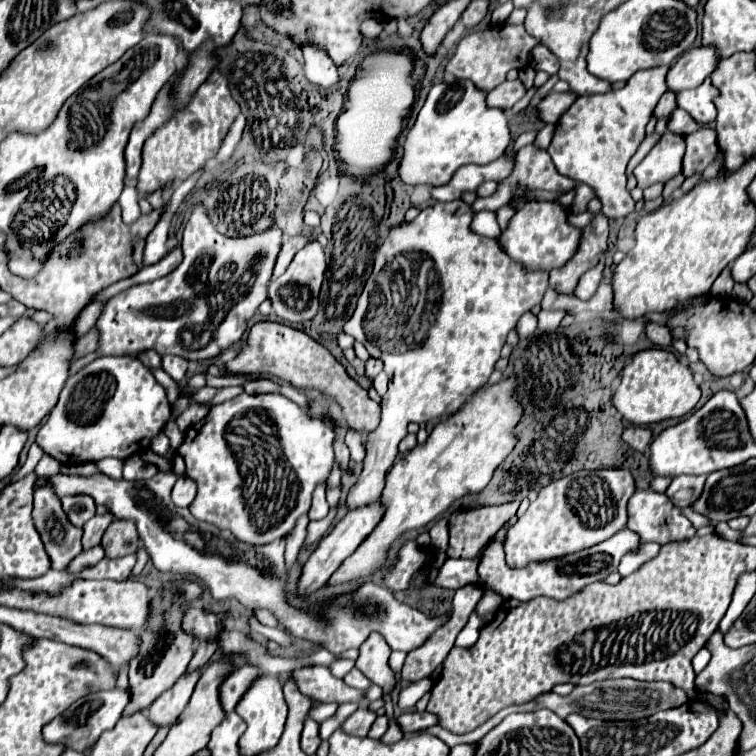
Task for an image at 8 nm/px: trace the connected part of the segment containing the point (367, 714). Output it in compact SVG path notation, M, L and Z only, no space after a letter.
M358 707L344 723L342 723L342 729L350 735L356 735L356 737L366 737L372 723L376 721L376 713L370 711L368 707Z

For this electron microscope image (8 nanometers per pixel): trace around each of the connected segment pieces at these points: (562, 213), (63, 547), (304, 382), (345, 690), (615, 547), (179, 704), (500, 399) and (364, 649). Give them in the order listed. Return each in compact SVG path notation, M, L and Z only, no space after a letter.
M548 201L526 203L522 209L516 211L512 221L508 223L508 229L502 231L502 235L498 237L500 247L514 261L528 265L528 269L544 269L544 271L556 269L564 265L564 261L572 257L572 253L576 253L576 245L580 243L580 229L570 227L566 223L568 213L570 211L566 207Z
M40 487L34 491L34 525L36 525L36 531L40 533L42 537L42 543L44 543L44 549L50 557L50 569L54 571L64 571L68 567L68 563L82 551L82 529L74 527L66 513L62 511L62 505L60 501L56 501L56 497L52 497L52 491L48 487Z
M270 321L256 323L248 333L248 343L242 347L242 351L238 353L236 359L226 363L226 369L234 375L260 373L260 375L284 379L298 389L300 387L316 389L322 395L328 395L336 403L340 403L340 407L344 409L348 427L352 431L370 433L372 429L376 429L376 425L380 421L380 405L368 397L366 389L362 389L346 373L346 369L332 357L332 353L328 349L324 349L320 343L316 343L314 339L310 339L306 333L292 329L288 325L270 323Z
M308 665L302 669L294 669L288 673L280 673L280 683L284 685L288 679L296 683L300 693L310 697L318 703L362 703L364 691L348 687L342 679L336 679L328 667L322 665Z
M506 527L500 529L492 537L492 541L486 545L486 549L482 547L482 551L474 559L446 559L444 565L438 569L434 585L440 589L454 589L456 591L456 589L470 583L470 585L478 585L482 589L496 591L504 599L512 597L518 601L528 601L528 599L538 597L538 595L552 597L552 599L564 599L564 597L570 597L572 593L580 591L584 585L602 581L606 575L614 573L616 565L620 563L624 553L628 553L640 545L636 533L632 533L630 529L622 529L620 533L616 533L614 537L606 539L598 545L570 553L566 557L550 559L550 561L532 561L526 567L510 569L506 559L504 559L504 551L500 547L506 541L506 531L508 531Z
M200 669L184 673L168 691L164 691L150 707L148 707L148 717L156 721L156 725L172 725L176 717L184 711L184 707L190 701L190 695L200 679Z
M512 375L500 379L496 385L474 391L464 407L448 415L446 421L440 421L432 429L426 443L416 445L410 453L394 463L386 475L386 487L382 491L382 501L386 505L382 521L338 567L328 581L330 585L350 579L364 579L376 573L386 561L386 549L398 535L410 529L426 527L432 519L438 519L442 513L446 513L452 503L468 493L482 491L490 483L494 469L518 443L514 429L522 419L524 409L516 399L516 385L518 379Z
M372 633L360 647L360 657L356 661L356 667L382 689L382 695L392 693L396 685L394 671L388 667L390 653L392 649L386 645L386 641L378 633Z

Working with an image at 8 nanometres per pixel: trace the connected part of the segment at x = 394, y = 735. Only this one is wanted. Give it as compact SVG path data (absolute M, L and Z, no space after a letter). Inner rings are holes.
M390 717L390 725L388 725L388 731L384 733L382 741L384 741L384 743L396 743L396 741L400 741L402 737L404 737L404 733L402 733L400 725L396 725L396 719Z

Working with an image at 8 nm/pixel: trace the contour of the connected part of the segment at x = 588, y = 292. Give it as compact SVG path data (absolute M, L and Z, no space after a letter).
M603 254L600 257L598 265L596 265L594 269L586 271L586 273L580 277L580 283L578 283L576 289L574 289L574 295L576 295L578 299L586 301L586 299L590 299L590 297L594 295L594 291L596 291L596 287L598 287L598 283L600 283L602 279L602 271L605 267L605 261L606 255Z

